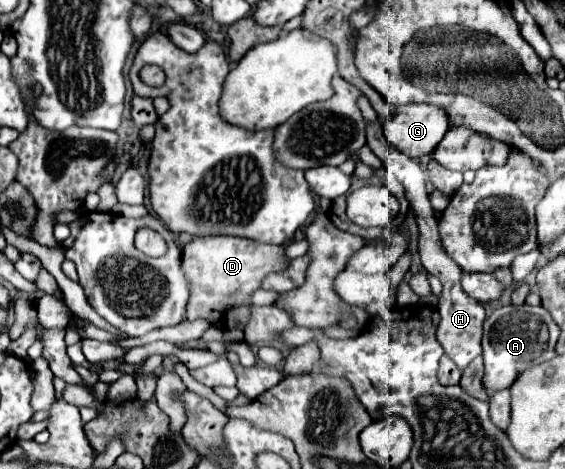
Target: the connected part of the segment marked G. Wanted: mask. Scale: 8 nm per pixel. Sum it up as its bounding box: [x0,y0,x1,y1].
[384,105,450,159]

